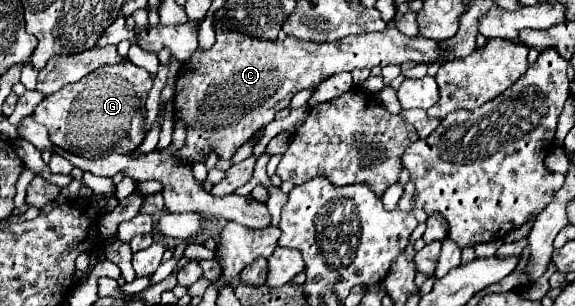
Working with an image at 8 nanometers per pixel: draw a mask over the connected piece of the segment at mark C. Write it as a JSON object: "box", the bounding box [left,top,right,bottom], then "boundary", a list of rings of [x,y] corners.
{"box":[174,25,446,163],"boundary":[[[388,25],[380,33],[364,33],[364,35],[348,35],[344,39],[332,41],[332,43],[306,43],[296,37],[286,37],[284,43],[278,41],[262,41],[254,39],[236,31],[230,33],[216,33],[216,43],[208,51],[196,51],[190,61],[186,61],[180,67],[180,77],[176,83],[176,95],[174,95],[174,121],[184,121],[188,125],[188,137],[186,145],[178,151],[178,157],[196,163],[200,157],[206,157],[210,149],[218,153],[222,159],[230,159],[234,151],[244,145],[260,127],[266,127],[274,115],[280,109],[286,109],[294,93],[302,89],[318,87],[324,79],[328,79],[334,73],[340,71],[352,71],[352,69],[370,69],[374,65],[402,65],[404,61],[414,63],[432,63],[432,61],[446,61],[446,51],[442,49],[442,43],[430,41],[422,35],[406,37],[404,33],[398,33],[396,27]]]}

